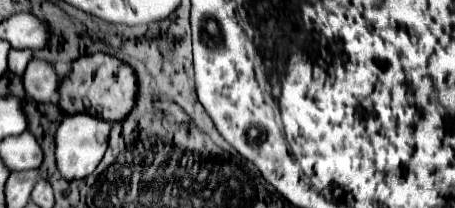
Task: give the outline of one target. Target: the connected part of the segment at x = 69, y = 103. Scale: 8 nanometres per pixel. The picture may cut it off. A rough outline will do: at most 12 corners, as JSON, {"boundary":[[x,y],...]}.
{"boundary":[[108,54],[82,56],[58,86],[64,114],[122,120],[136,74]]}

